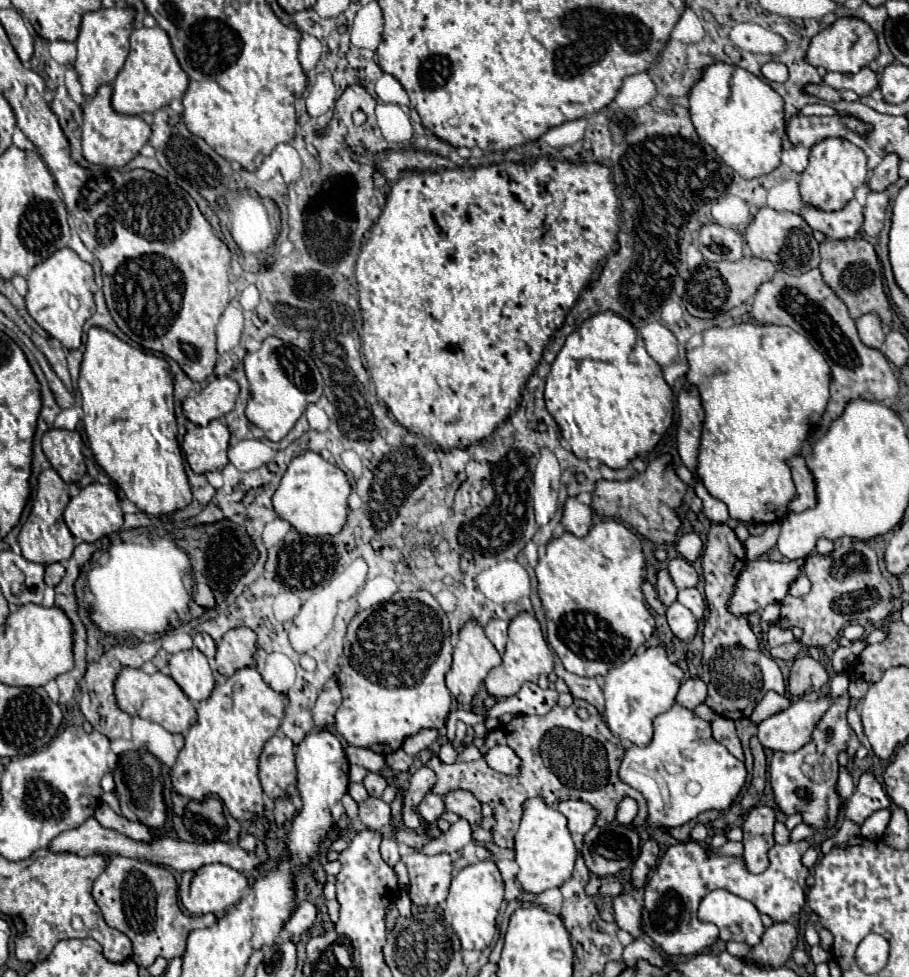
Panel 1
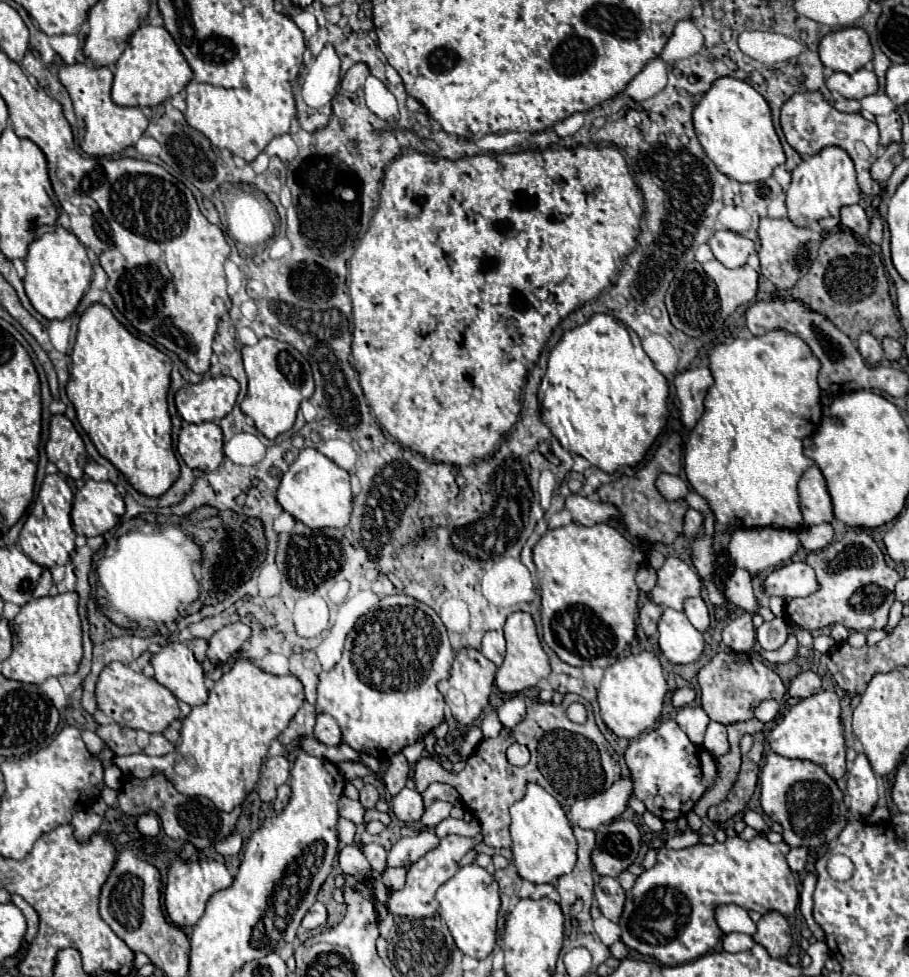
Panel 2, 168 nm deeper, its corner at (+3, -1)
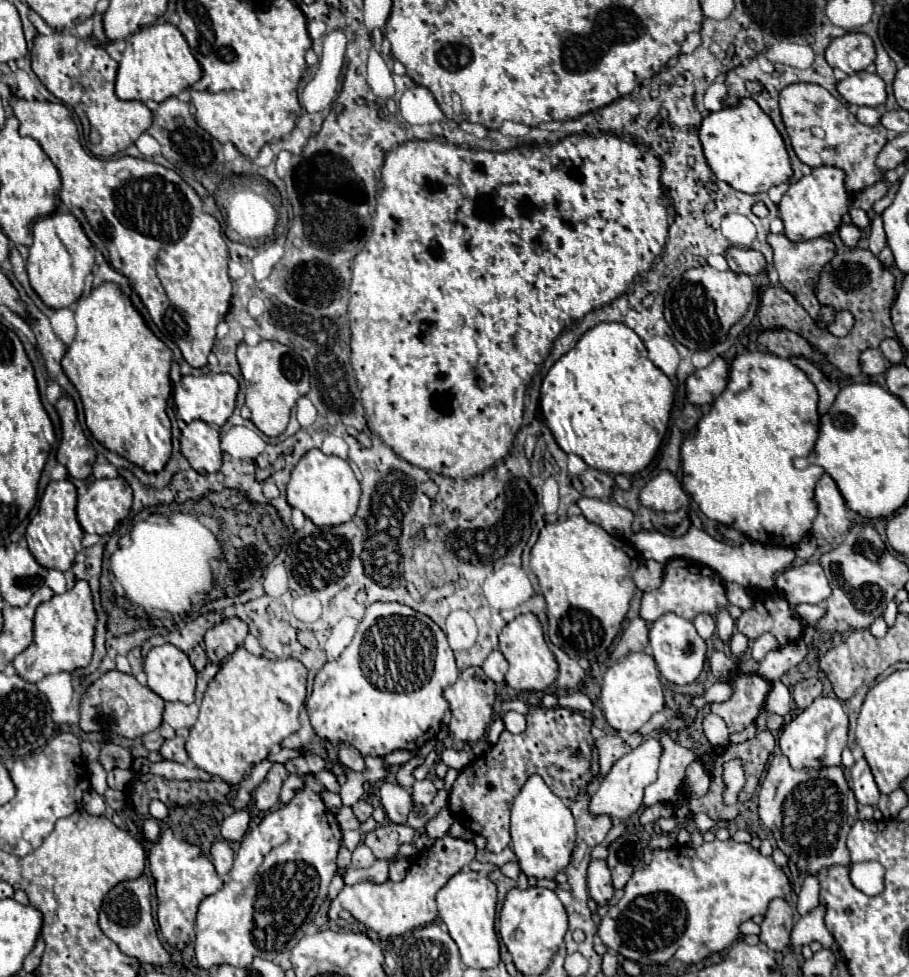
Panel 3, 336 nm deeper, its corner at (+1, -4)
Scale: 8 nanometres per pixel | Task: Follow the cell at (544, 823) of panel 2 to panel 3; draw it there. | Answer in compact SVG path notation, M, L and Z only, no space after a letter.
M533 774L525 786L521 788L521 792L517 794L517 798L513 800L511 806L511 848L521 864L521 872L525 876L535 876L535 878L555 878L557 872L565 870L569 860L571 860L571 852L575 848L575 822L573 822L573 814L571 810L561 802L559 796L555 796L547 784L543 782L543 778L539 774Z

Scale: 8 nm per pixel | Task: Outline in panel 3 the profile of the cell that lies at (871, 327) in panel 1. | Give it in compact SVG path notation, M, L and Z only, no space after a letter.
M865 350L861 354L861 370L869 376L877 376L885 372L885 358L881 350Z

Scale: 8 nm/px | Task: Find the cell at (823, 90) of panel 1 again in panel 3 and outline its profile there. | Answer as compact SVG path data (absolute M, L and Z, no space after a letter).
M867 106L859 108L859 110L855 112L855 116L857 116L857 120L859 120L861 124L867 124L867 126L877 126L879 120L881 120L881 112L875 110L875 108L867 108Z

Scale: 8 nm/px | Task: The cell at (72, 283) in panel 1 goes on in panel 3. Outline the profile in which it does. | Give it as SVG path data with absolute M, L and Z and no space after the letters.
M53 212L33 224L33 244L29 248L27 272L33 290L49 308L73 306L81 296L85 276L95 266L95 246L81 228L81 222L69 212Z

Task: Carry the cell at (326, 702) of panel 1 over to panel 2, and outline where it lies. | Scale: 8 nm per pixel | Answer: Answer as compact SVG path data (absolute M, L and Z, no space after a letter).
M319 713L317 715L317 723L315 723L315 729L313 729L313 735L325 745L341 743L341 731L337 727L337 721L327 713Z

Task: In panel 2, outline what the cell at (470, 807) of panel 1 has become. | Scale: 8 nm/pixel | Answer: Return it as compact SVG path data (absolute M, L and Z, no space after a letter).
M431 783L431 785L427 787L427 791L423 793L423 799L425 799L425 803L447 801L447 803L451 803L453 807L461 807L461 809L463 809L463 799L461 799L461 795L459 795L451 785L445 785L445 783Z

